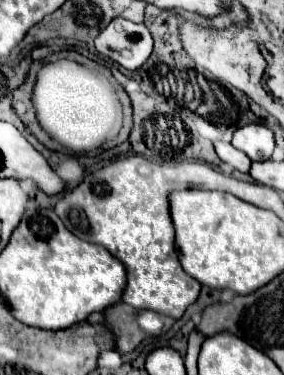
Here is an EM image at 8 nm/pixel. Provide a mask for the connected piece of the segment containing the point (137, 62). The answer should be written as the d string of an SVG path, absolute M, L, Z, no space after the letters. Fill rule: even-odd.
M123 18L111 20L109 26L99 32L93 44L101 56L127 70L141 68L153 50L153 38L147 26Z

